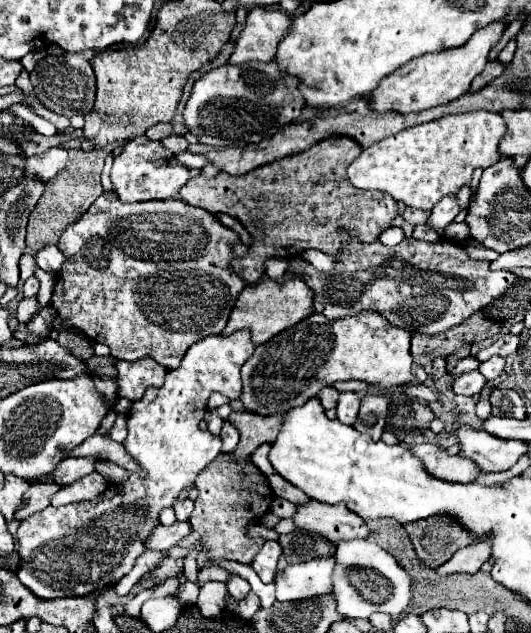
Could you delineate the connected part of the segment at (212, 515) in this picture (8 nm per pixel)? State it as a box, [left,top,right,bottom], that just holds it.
[139,452,273,588]

